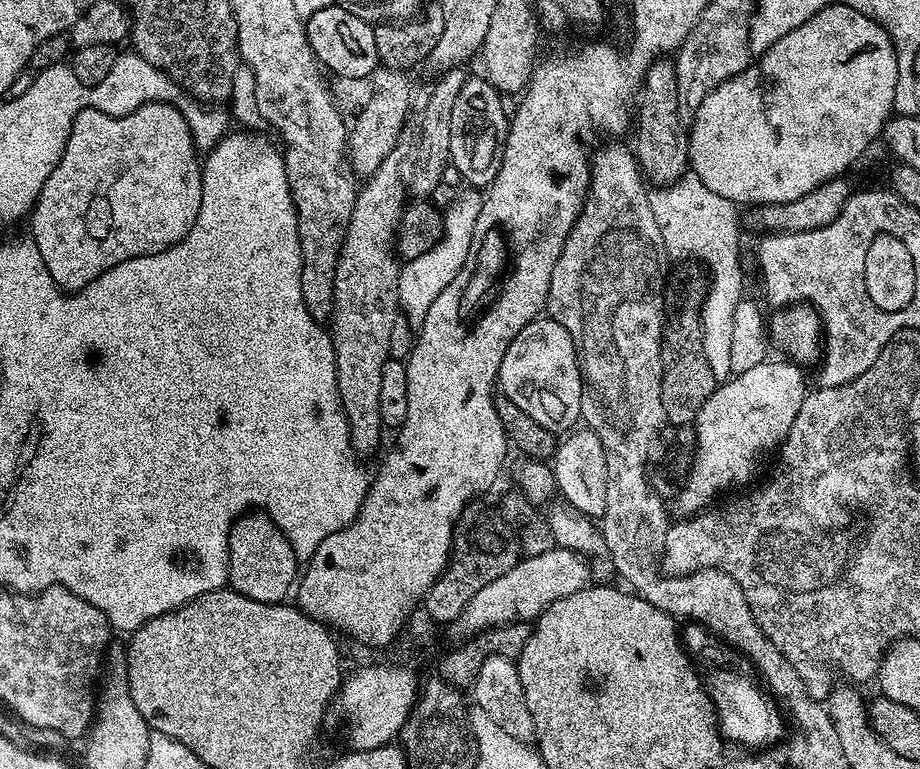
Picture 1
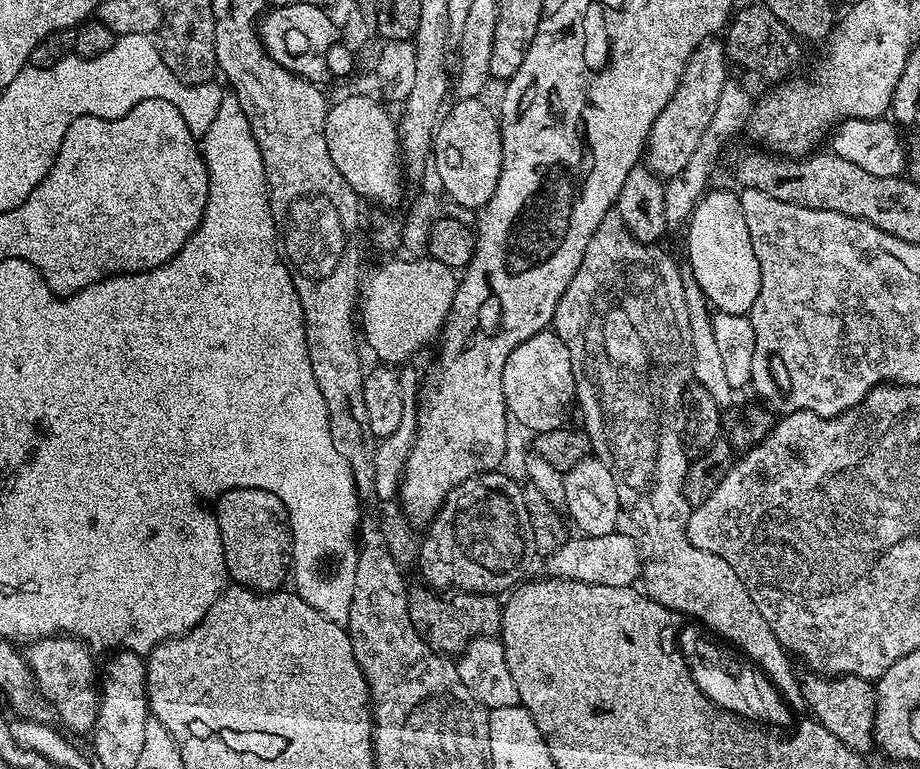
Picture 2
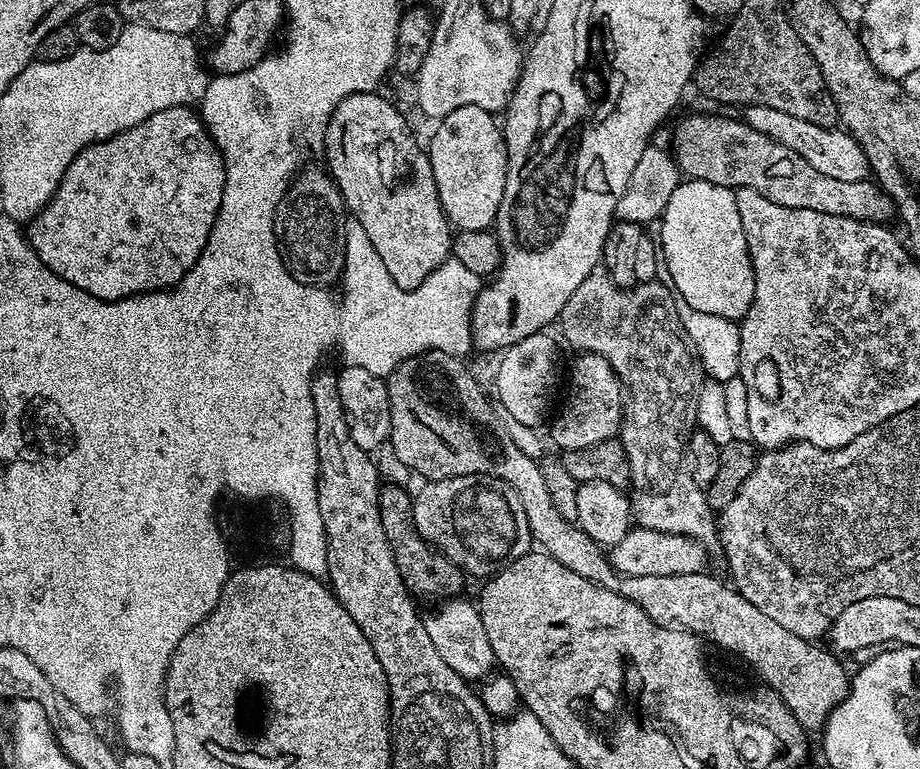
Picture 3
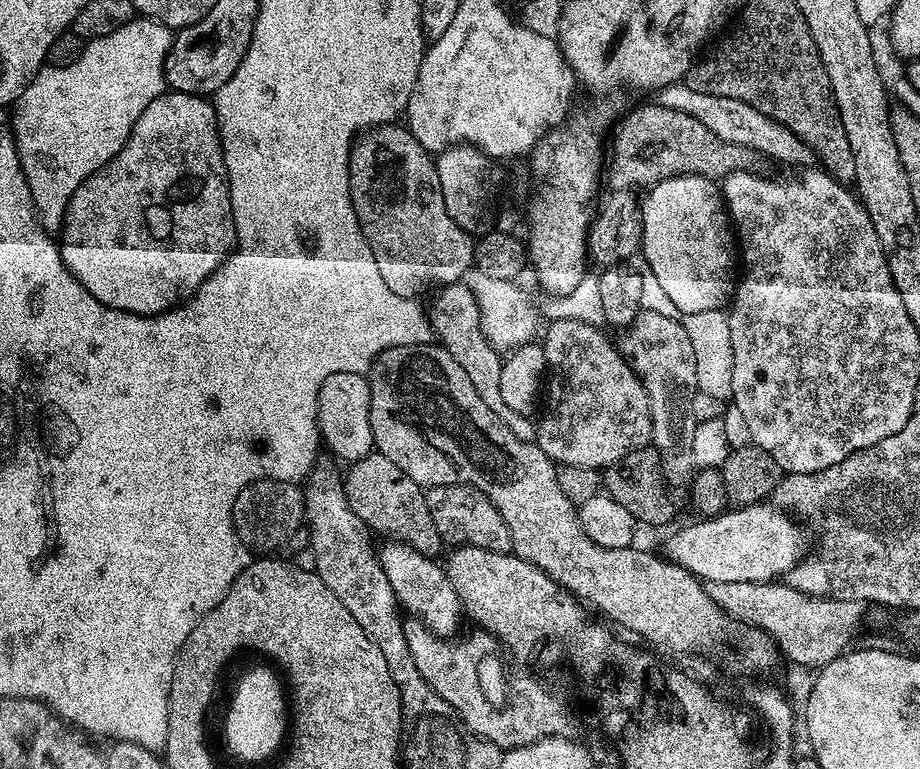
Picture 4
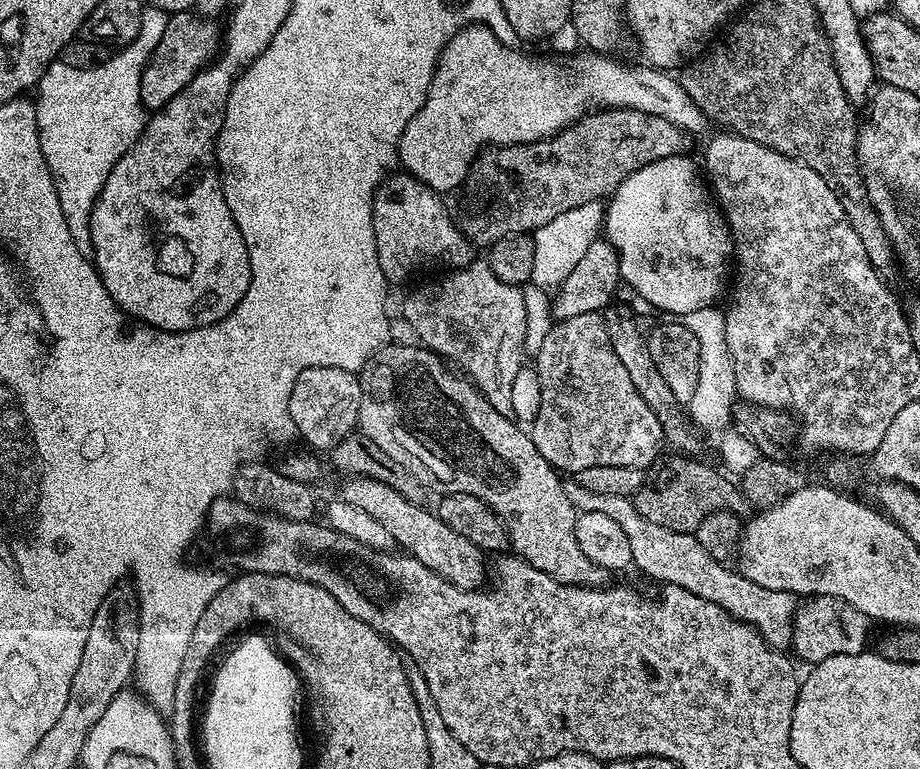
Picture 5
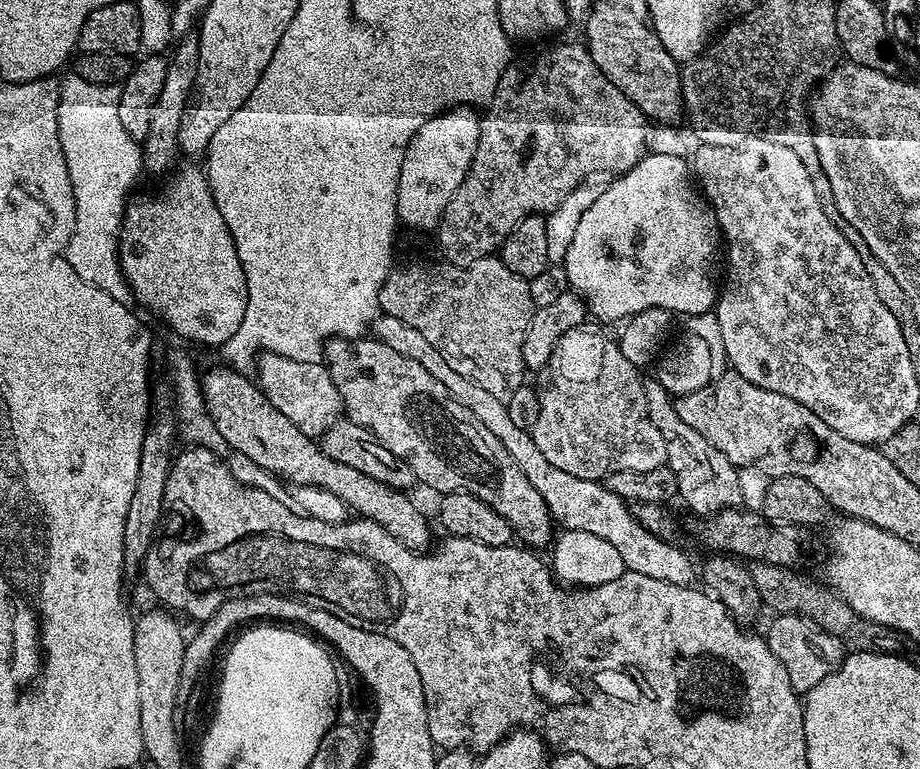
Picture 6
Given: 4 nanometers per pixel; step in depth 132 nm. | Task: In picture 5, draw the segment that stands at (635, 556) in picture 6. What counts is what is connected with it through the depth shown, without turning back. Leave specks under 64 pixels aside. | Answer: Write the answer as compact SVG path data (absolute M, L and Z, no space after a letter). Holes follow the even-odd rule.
M575 482L565 483L564 489L566 498L570 498L577 513L606 514L614 518L618 526L622 526L622 531L630 541L632 564L638 571L645 572L652 580L682 586L682 590L690 590L690 594L698 594L698 598L706 598L706 602L714 602L714 606L722 606L726 614L755 628L756 633L771 648L791 649L792 623L798 607L798 597L794 593L766 590L758 586L758 582L750 582L750 578L746 578L739 570L732 569L731 572L727 563L710 558L710 554L706 554L702 542L698 542L698 538L693 533L666 530L666 526L646 522L646 518L638 514L635 503L629 497L590 494L590 490L582 490L582 486Z

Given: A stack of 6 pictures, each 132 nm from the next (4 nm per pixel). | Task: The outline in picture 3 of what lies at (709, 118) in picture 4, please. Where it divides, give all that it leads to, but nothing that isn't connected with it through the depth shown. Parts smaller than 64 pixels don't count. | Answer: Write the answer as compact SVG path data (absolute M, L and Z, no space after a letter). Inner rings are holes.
M747 105L743 109L742 119L745 124L754 126L760 134L774 138L774 142L782 142L782 146L790 146L794 154L802 154L814 170L827 174L829 178L839 178L841 182L858 182L870 176L868 159L862 146L843 127L823 128L814 126L814 122L806 122L806 118L794 118L794 114L786 114L782 110L773 110L770 106Z

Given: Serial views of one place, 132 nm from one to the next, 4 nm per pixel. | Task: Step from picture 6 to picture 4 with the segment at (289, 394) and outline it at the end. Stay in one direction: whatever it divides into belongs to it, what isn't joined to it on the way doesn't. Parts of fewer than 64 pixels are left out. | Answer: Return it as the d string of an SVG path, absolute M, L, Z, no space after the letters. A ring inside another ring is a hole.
M335 372L322 382L322 390L316 403L316 424L320 428L320 439L326 448L330 448L338 459L343 462L361 460L374 451L374 434L370 420L370 400L372 386L367 375L358 372Z

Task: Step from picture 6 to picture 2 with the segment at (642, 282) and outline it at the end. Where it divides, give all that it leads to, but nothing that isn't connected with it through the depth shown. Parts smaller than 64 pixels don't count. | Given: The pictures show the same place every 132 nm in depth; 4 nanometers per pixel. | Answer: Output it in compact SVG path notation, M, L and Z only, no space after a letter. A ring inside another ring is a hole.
M708 190L697 201L686 220L688 264L709 305L717 312L748 316L762 286L760 257L754 254L750 230L742 215L740 197L732 192Z

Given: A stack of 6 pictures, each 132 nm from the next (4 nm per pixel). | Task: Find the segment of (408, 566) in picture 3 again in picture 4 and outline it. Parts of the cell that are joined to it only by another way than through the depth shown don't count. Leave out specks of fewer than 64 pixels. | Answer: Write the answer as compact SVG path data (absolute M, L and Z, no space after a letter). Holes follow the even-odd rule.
M374 450L361 460L351 461L347 468L348 473L345 471L342 476L346 496L358 518L362 518L369 530L381 532L384 538L397 544L409 544L427 556L439 557L442 541L434 526L434 518L430 518L425 489L414 482L414 478L410 478L402 466L397 466L390 462L390 458Z

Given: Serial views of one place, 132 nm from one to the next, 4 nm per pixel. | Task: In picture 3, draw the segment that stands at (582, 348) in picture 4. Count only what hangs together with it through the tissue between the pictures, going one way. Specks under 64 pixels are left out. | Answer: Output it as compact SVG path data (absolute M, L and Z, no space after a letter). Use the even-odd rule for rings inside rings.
M581 352L575 358L572 373L568 376L564 405L556 417L551 417L552 440L560 450L582 450L586 446L613 439L619 433L620 421L624 418L626 393L610 362L593 352Z

